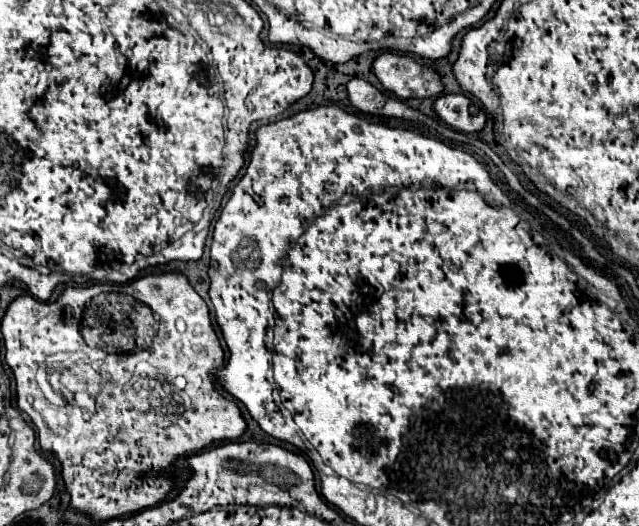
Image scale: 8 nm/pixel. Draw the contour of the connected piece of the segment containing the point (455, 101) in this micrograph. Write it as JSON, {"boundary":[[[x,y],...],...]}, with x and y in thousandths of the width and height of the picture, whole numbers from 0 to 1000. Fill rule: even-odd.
{"boundary":[[[693,179],[681,190],[681,213],[696,236],[721,251],[753,251],[762,232],[762,213],[746,198],[740,213],[737,202],[740,190],[728,179]]]}

